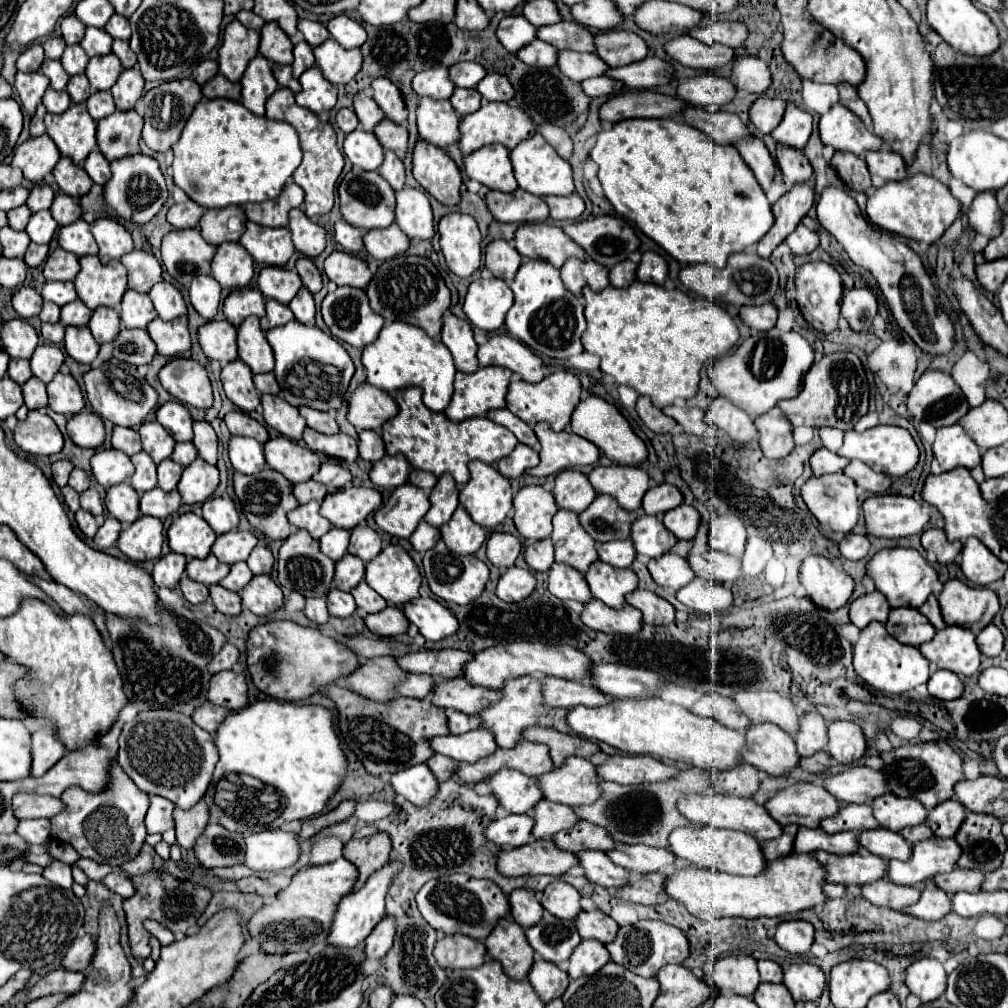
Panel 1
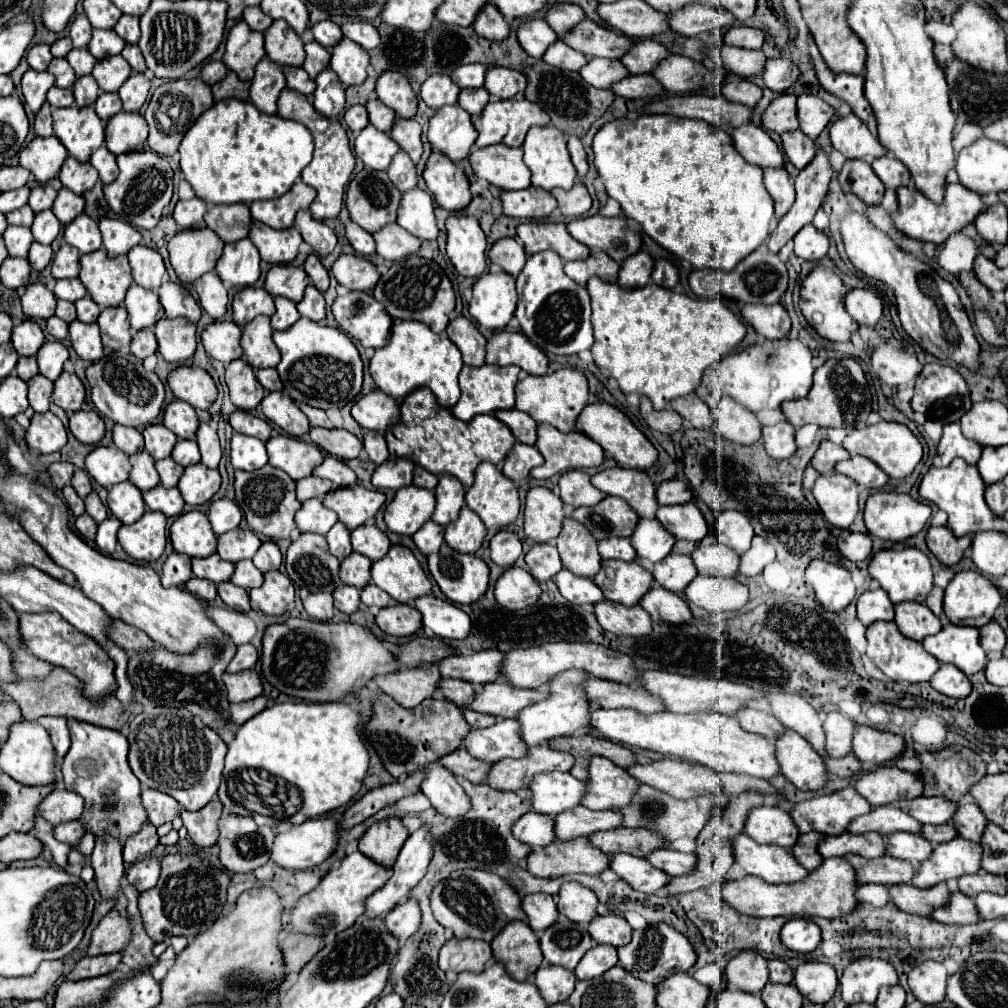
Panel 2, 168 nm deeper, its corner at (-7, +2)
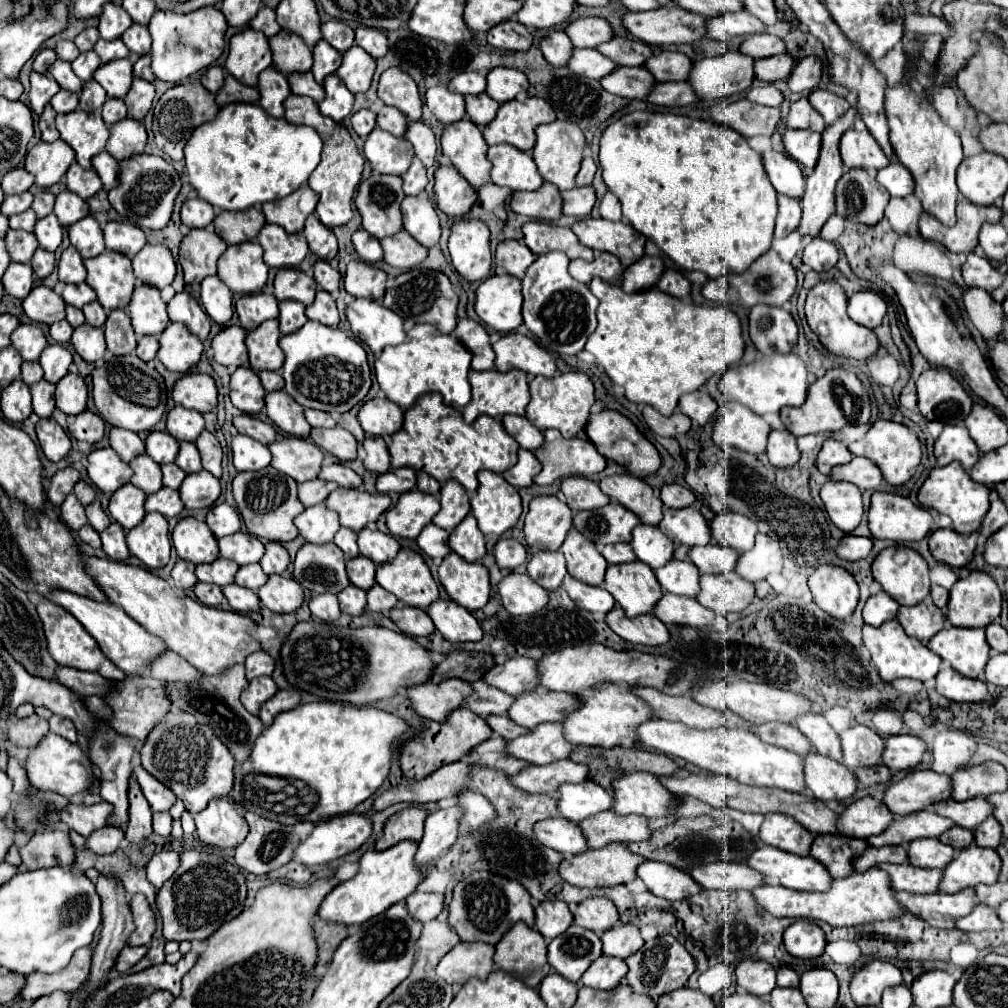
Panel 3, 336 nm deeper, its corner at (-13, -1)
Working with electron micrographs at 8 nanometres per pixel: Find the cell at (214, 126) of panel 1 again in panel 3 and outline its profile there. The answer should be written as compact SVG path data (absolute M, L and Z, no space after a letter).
M230 103L212 123L192 131L184 153L188 179L200 199L226 211L240 211L294 193L320 163L322 139L312 127L274 119L256 103Z

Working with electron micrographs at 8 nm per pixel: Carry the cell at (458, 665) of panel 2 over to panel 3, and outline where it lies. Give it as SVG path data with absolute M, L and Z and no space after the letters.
M514 657L506 663L496 665L484 675L484 681L514 697L540 687L540 675L536 675L536 661L528 657Z

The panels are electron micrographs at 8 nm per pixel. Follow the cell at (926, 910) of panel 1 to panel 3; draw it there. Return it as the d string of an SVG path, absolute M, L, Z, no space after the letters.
M980 903L980 905L976 905L976 909L970 915L958 919L956 927L960 931L986 931L986 929L998 931L998 929L1002 929L1002 921L998 919L994 909Z

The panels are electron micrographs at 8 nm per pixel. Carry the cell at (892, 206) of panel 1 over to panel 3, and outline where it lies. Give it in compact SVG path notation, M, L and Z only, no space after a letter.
M958 201L956 207L958 223L954 227L942 225L928 213L920 217L920 235L928 241L936 241L944 245L950 253L972 253L978 245L978 231L982 223L998 223L1002 219L1002 209L996 205L980 207L970 201Z

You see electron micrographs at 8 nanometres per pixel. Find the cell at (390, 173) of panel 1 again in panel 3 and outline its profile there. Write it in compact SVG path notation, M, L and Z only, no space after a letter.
M414 157L410 169L402 175L404 179L404 193L406 195L418 195L424 191L428 179L426 179L426 167L420 163L420 159Z

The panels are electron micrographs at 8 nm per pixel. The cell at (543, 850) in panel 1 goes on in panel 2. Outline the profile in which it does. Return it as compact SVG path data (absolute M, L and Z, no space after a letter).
M586 838L578 840L554 840L554 844L548 844L546 848L534 848L528 856L528 872L540 878L558 878L566 874L600 874L608 868L608 858L598 848L590 846Z

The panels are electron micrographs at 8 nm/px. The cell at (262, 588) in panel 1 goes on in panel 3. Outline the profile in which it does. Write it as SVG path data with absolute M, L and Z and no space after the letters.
M272 575L260 587L258 597L274 613L294 613L304 601L302 587L290 575Z

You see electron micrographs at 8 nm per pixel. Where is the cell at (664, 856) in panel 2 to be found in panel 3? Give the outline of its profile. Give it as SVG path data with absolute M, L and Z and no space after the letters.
M706 863L696 865L688 871L696 883L704 889L722 889L722 891L752 891L758 885L764 885L764 877L758 871L752 871L742 863Z

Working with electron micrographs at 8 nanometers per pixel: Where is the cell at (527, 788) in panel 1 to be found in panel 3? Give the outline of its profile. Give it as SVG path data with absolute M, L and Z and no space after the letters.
M590 779L578 785L572 785L572 783L560 785L558 813L570 821L580 823L582 819L608 811L612 803L614 803L614 797L598 783L592 783Z

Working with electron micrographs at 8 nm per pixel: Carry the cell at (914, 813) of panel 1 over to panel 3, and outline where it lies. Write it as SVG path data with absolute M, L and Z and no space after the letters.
M984 797L968 799L964 803L946 799L946 801L936 803L934 811L940 813L942 817L952 819L958 827L976 829L988 815L992 815L992 803L988 803L988 799L984 799Z

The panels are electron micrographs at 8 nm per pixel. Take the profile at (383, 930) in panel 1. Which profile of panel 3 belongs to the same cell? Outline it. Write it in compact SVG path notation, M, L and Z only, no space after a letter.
M416 891L412 893L408 899L408 911L414 919L426 923L434 917L440 915L440 911L444 909L444 893L424 893L424 891Z

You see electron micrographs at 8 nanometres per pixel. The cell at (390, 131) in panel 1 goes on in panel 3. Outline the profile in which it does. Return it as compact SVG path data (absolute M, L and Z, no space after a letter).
M416 121L416 123L408 125L408 131L406 131L404 137L412 143L416 157L426 167L432 167L434 165L434 155L436 155L436 141L434 141L432 129L428 125Z

